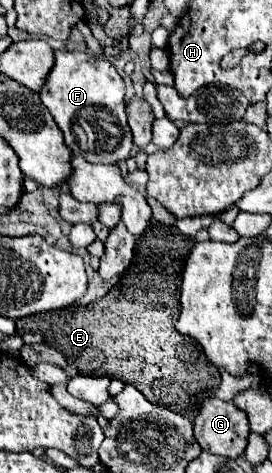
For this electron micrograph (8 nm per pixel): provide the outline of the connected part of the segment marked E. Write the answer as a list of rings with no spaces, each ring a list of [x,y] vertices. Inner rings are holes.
[[[153,223],[147,231],[137,239],[133,263],[119,277],[119,281],[109,289],[109,293],[85,307],[59,309],[51,313],[37,313],[17,321],[17,333],[41,333],[45,343],[51,343],[59,353],[65,355],[67,363],[73,365],[83,375],[109,375],[113,379],[121,379],[137,387],[151,403],[165,405],[179,413],[193,411],[193,399],[199,389],[217,389],[221,383],[219,371],[207,363],[201,347],[183,333],[177,333],[173,323],[179,317],[179,285],[181,273],[195,245],[193,237],[183,235],[175,225],[159,225]]]

